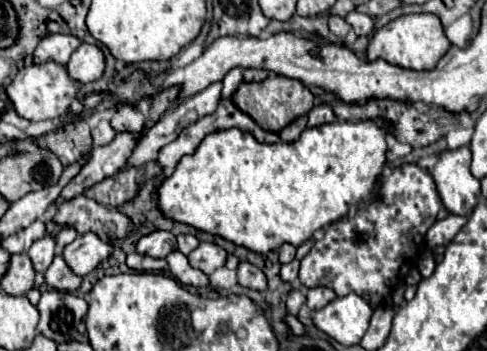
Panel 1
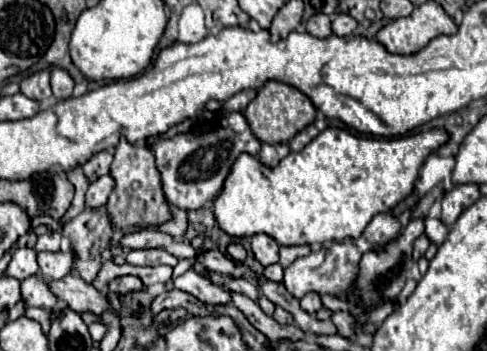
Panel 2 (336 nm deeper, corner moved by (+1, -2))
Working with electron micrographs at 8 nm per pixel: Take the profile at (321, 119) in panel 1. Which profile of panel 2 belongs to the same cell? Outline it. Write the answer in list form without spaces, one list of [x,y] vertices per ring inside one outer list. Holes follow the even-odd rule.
[[[310,124],[310,126],[306,126],[304,130],[300,130],[294,138],[292,138],[292,142],[290,142],[290,148],[292,148],[292,152],[300,152],[314,136],[318,134],[318,128],[314,126],[314,124]]]

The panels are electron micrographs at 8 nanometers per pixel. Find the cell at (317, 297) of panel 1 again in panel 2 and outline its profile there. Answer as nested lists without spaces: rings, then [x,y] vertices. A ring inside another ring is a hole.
[[[308,292],[308,294],[300,300],[300,306],[302,306],[308,314],[316,314],[316,312],[322,308],[320,294],[316,294],[316,292]]]

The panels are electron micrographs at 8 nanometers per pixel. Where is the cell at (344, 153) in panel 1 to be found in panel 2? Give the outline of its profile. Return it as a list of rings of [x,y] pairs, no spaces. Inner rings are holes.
[[[326,128],[302,152],[290,152],[274,168],[244,152],[214,198],[216,222],[230,238],[268,234],[280,246],[358,238],[376,214],[392,210],[414,190],[418,168],[444,142],[446,132],[438,128],[398,138],[366,138]]]

